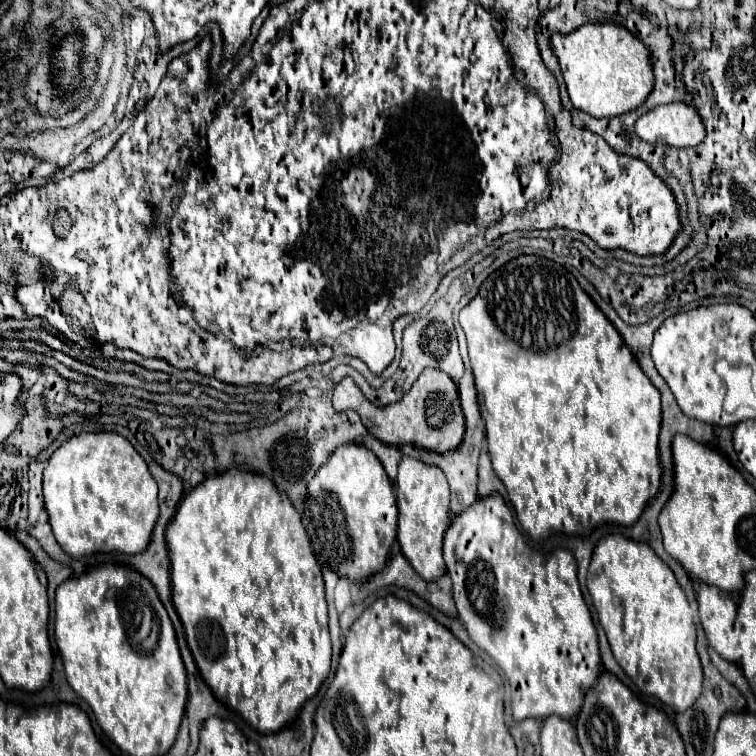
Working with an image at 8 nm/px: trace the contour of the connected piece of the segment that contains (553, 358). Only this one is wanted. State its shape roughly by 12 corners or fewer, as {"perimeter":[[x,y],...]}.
{"perimeter":[[560,265],[460,311],[534,539],[632,527],[660,391]]}

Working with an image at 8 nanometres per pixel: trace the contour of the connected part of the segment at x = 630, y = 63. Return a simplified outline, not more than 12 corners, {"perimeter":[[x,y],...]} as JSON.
{"perimeter":[[612,23],[554,33],[574,109],[616,117],[654,85],[648,47]]}

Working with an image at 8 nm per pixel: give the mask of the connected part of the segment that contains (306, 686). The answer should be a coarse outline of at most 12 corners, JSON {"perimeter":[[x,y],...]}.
{"perimeter":[[228,469],[166,529],[198,671],[256,731],[328,677],[288,495]]}

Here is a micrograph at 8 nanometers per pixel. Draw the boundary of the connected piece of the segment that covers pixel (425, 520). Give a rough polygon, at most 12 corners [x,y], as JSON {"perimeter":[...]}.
{"perimeter":[[402,457],[398,543],[426,581],[446,573],[450,489],[436,465]]}

